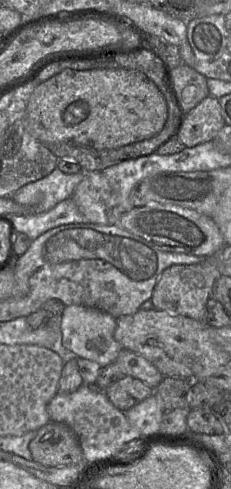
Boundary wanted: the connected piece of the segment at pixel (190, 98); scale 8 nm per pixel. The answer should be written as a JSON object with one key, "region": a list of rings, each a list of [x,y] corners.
{"region":[[[184,63],[171,70],[169,83],[184,115],[210,95],[207,78]]]}

